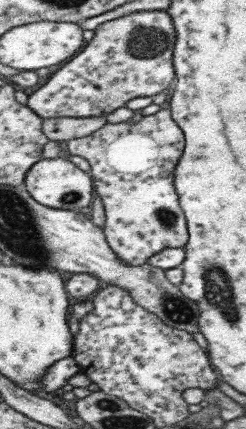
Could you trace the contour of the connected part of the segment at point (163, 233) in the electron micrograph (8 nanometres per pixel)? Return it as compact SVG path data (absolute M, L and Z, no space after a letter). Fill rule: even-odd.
M170 108L160 109L136 123L131 120L107 123L91 136L67 141L66 146L69 153L81 156L89 162L93 183L97 186L97 196L101 198L105 210L103 227L109 245L122 260L130 266L140 266L147 264L151 257L167 248L185 248L188 245L188 219L176 189L176 170L184 156L186 136L172 117Z

